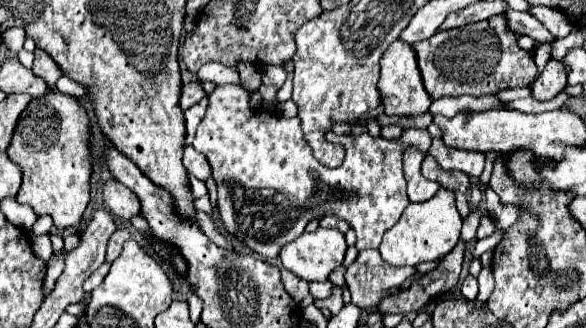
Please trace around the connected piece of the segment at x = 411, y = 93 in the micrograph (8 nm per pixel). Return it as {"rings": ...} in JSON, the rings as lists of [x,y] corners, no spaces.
{"rings":[[[391,43],[389,49],[383,53],[379,65],[381,65],[381,79],[379,79],[379,93],[381,93],[381,105],[385,109],[385,115],[397,115],[397,117],[415,117],[429,111],[431,99],[425,93],[425,87],[421,83],[421,73],[417,71],[417,57],[413,55],[413,47],[405,47],[405,43]]]}

